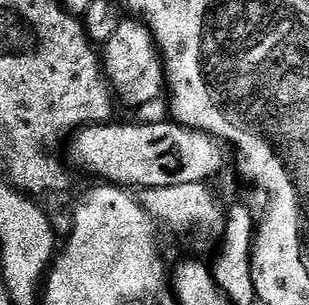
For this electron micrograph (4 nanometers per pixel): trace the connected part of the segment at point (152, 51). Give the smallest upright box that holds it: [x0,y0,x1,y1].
[101,20,167,106]

